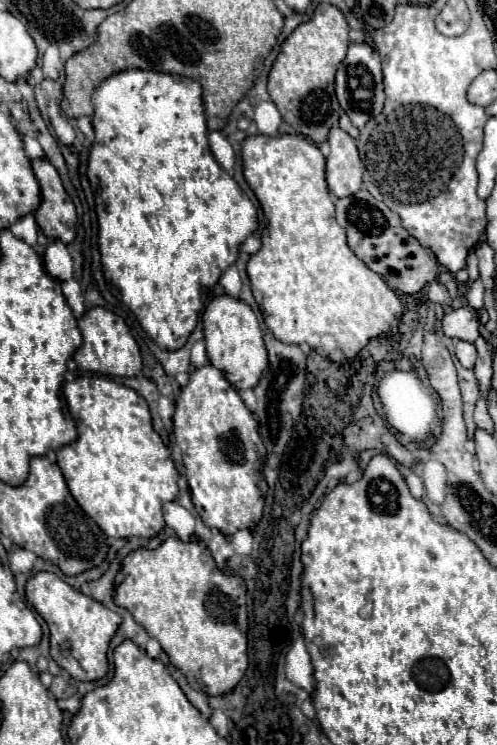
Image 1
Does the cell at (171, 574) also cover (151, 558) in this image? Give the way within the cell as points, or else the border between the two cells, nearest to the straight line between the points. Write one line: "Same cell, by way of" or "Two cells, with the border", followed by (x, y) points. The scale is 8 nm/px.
Same cell, by way of (161, 566)

